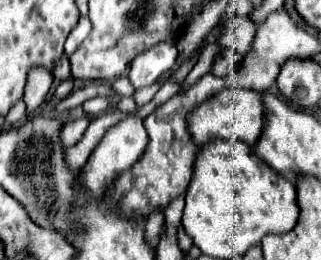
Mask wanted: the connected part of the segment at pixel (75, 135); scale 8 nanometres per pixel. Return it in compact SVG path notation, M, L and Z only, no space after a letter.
M85 116L81 119L68 123L62 129L60 140L64 148L69 148L70 146L73 146L81 139L86 128L90 124L90 121L91 120Z

